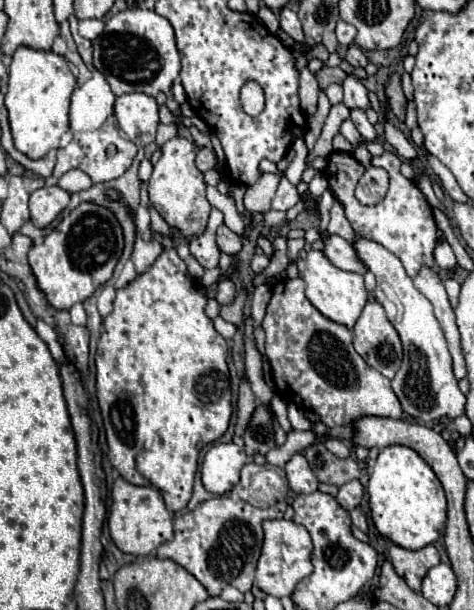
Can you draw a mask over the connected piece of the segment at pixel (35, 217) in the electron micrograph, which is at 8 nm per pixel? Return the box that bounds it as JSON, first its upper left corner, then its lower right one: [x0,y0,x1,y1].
[30,185,70,229]

